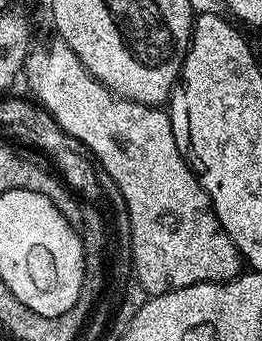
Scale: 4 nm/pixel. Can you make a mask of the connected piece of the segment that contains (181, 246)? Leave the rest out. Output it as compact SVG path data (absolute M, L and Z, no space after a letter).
M57 37L51 38L51 43L46 43L43 47L35 46L30 54L26 56L26 65L24 68L24 80L28 86L34 90L33 98L39 104L45 107L50 115L58 122L67 134L72 138L76 138L83 144L85 150L102 162L101 170L113 179L113 185L118 187L119 193L123 195L124 205L127 206L127 215L130 218L131 231L131 260L132 275L136 280L137 286L146 290L147 296L163 295L169 291L176 289L184 289L188 285L196 285L197 283L228 283L231 279L237 279L244 271L244 260L242 255L236 249L236 245L228 237L228 233L220 225L220 221L216 217L214 208L210 206L210 198L206 190L200 185L200 181L190 170L186 160L182 158L180 149L176 145L176 137L172 137L172 121L169 114L161 106L155 105L149 107L143 103L137 103L131 99L122 99L114 91L108 90L103 83L99 81L94 74L85 67L80 61L80 57L76 57L76 53L72 53L72 49L68 49L68 45L62 39Z

